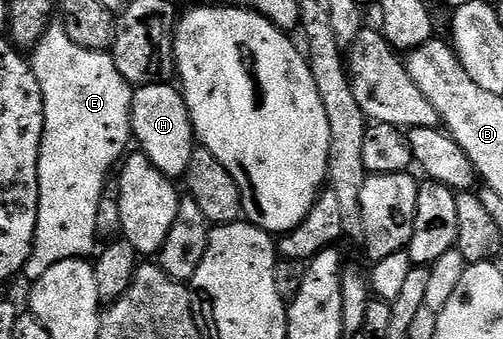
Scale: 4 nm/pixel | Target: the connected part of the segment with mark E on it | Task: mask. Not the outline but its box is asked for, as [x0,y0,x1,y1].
[24,23,134,283]

